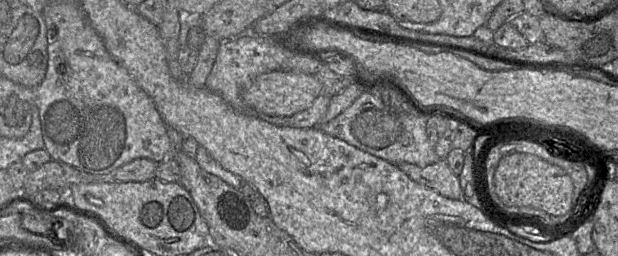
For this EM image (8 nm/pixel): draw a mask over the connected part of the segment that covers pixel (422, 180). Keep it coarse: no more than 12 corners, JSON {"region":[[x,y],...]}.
{"region":[[446,160],[426,167],[397,166],[413,181],[449,199],[463,200]]}

